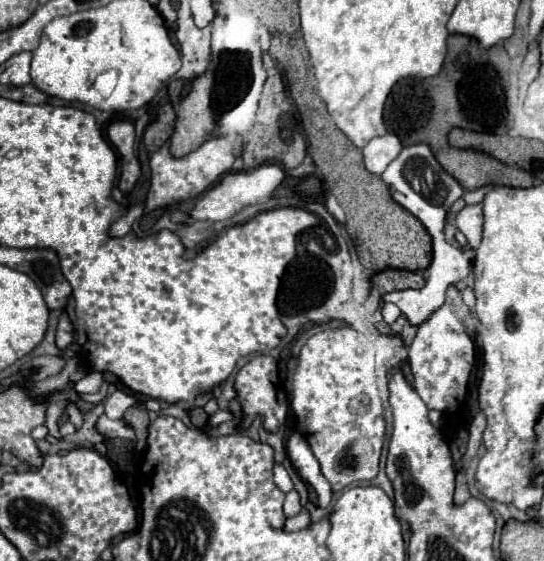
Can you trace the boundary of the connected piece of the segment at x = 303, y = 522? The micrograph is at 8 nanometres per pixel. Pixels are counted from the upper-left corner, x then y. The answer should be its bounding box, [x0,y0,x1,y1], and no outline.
[285,509,309,533]

